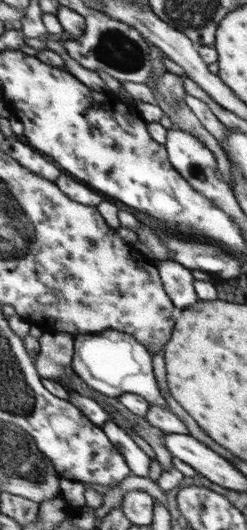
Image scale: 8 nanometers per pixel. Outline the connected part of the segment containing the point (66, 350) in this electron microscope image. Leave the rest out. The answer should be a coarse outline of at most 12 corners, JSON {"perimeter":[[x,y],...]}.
{"perimeter":[[46,332],[35,365],[72,390],[78,335]]}

